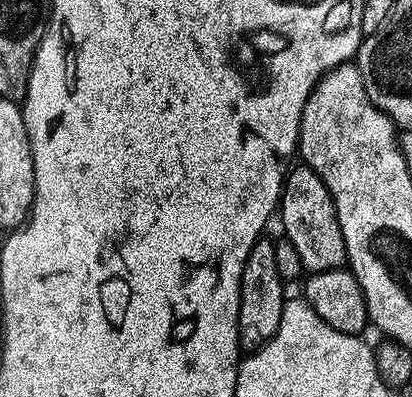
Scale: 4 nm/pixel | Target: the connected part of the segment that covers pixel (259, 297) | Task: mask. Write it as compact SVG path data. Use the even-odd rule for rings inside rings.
M268 237L258 239L245 262L241 274L241 292L239 293L239 317L237 318L237 341L240 350L252 353L271 341L279 329L283 317L283 305L287 298L286 284L275 269L274 240Z

